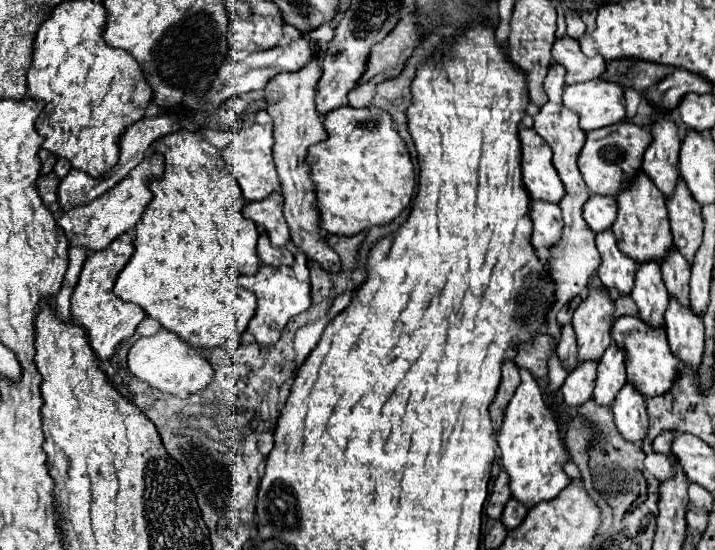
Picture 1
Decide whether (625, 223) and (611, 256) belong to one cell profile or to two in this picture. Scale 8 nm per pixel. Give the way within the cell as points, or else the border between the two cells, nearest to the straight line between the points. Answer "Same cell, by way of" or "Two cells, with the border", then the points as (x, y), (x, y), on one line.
Two cells, with the border (611, 229), (614, 233), (614, 236), (616, 237), (618, 248), (622, 251), (622, 254), (624, 256), (629, 256), (638, 265)

